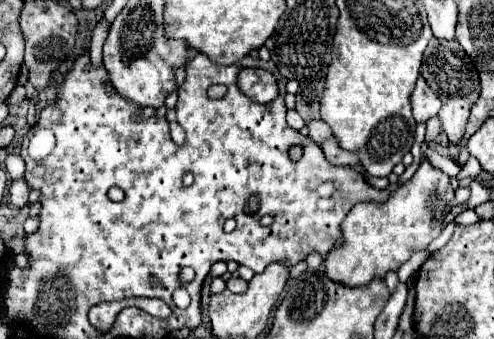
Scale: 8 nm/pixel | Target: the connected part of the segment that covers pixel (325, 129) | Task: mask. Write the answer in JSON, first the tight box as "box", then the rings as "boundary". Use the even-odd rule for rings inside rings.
{"box":[308,121,332,145],"boundary":[[[310,121],[310,123],[308,123],[308,129],[310,129],[308,137],[310,137],[312,141],[316,141],[318,145],[320,145],[324,139],[332,137],[332,131],[330,131],[330,127],[328,127],[324,121]]]}

